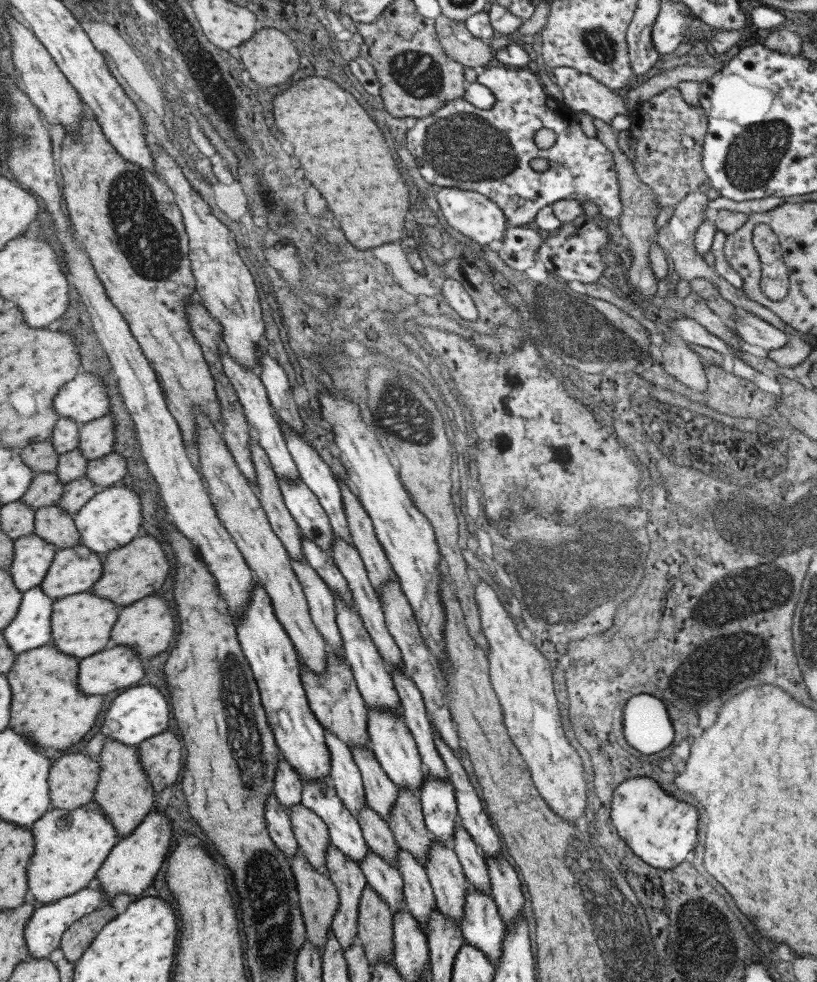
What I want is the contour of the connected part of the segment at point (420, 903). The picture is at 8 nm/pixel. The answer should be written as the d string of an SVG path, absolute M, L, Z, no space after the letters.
M398 848L397 869L403 878L405 907L410 909L426 933L431 917L429 914L437 904L425 866L417 861L410 851Z

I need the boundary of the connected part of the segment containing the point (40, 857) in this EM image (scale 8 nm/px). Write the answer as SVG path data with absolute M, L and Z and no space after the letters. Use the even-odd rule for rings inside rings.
M93 801L74 810L52 808L31 826L31 831L35 841L34 854L27 866L27 885L29 897L38 902L40 906L54 902L58 898L76 894L87 887L90 880L96 878L99 868L110 854L112 847L116 846L119 841L115 826L100 806Z

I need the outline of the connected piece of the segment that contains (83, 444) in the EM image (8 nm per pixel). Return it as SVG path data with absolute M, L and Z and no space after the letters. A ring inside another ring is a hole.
M110 413L80 426L77 448L88 461L110 454L113 446L114 419Z

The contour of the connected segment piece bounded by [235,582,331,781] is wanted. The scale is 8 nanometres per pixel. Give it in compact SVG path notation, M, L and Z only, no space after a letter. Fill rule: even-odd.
M255 582L254 594L248 602L245 611L237 620L237 637L241 644L244 656L248 659L252 675L257 683L261 694L261 703L263 704L265 715L269 727L272 729L275 741L281 756L288 761L289 765L296 769L303 781L319 781L320 779L330 778L330 751L326 746L325 730L316 715L312 712L307 701L307 696L302 684L302 676L300 671L300 656L290 640L288 633L277 620L274 608L270 604L270 598L266 596L266 590L262 590L263 586Z

